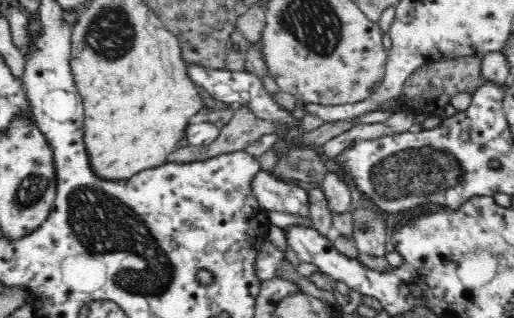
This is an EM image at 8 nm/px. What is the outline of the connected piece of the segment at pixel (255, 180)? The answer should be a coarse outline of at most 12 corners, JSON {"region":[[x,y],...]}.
{"region":[[260,170],[251,191],[267,212],[309,216],[305,185]]}

